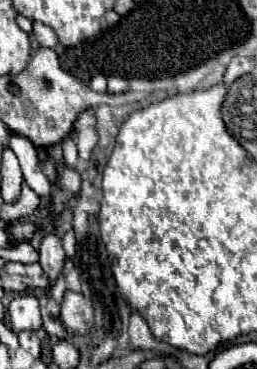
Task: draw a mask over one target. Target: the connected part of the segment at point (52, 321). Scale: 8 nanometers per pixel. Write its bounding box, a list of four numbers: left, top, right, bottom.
[39,275,67,339]

